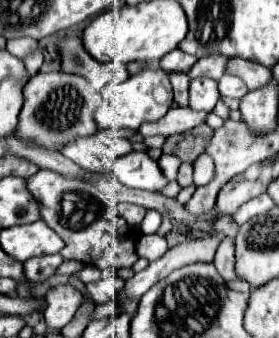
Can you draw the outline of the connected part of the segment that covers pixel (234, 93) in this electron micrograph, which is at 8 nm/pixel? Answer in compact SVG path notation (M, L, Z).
M223 75L219 79L219 93L223 97L235 97L235 99L241 99L249 89L245 89L245 83L239 79L239 77L229 77L229 75Z

